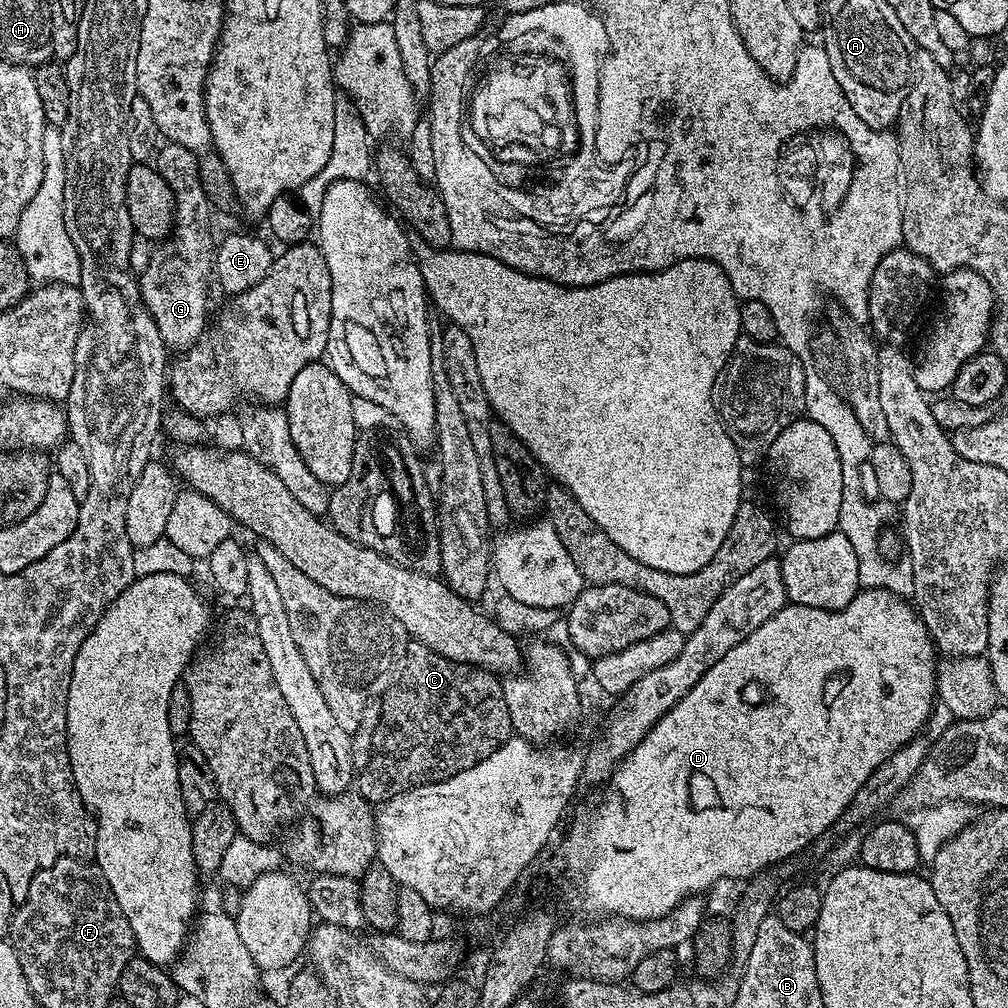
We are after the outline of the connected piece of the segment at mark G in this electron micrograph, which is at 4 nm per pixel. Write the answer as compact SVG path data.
M165 143L154 157L154 167L162 178L166 178L174 194L176 218L170 239L157 247L161 248L153 254L144 273L139 273L140 299L154 318L164 345L173 353L183 354L201 343L203 336L200 335L208 324L208 296L204 293L204 283L210 280L214 268L214 239L208 233L214 209L202 188L197 153L181 144Z

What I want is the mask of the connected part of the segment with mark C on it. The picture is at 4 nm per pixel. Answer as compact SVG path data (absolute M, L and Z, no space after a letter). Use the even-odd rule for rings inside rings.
M415 642L409 643L396 679L379 697L378 704L380 721L372 736L372 753L365 764L363 761L358 776L358 791L373 806L379 806L412 788L449 780L462 770L470 770L470 766L490 758L490 754L494 754L494 750L498 750L513 735L504 685L497 673L477 668L474 664L442 658L442 654L434 654L434 650Z

